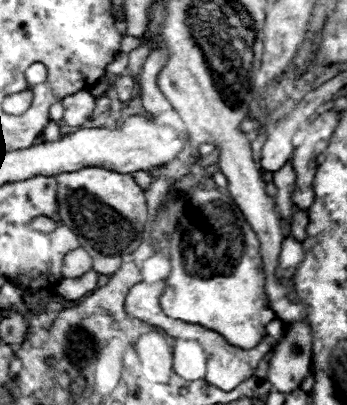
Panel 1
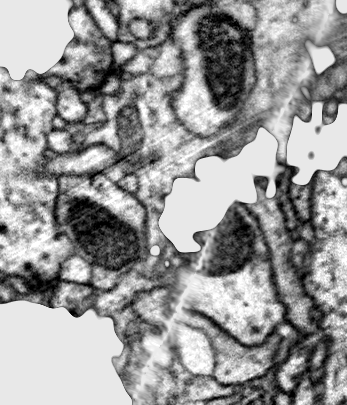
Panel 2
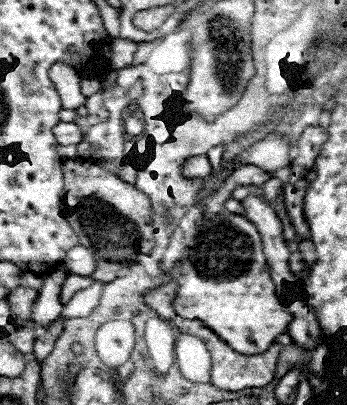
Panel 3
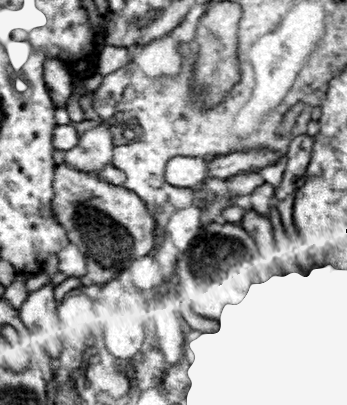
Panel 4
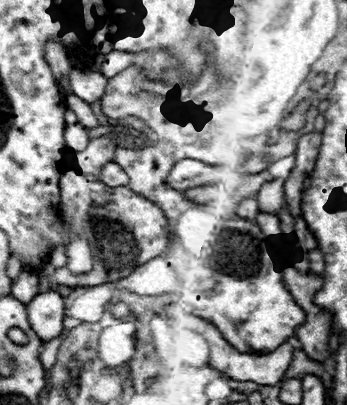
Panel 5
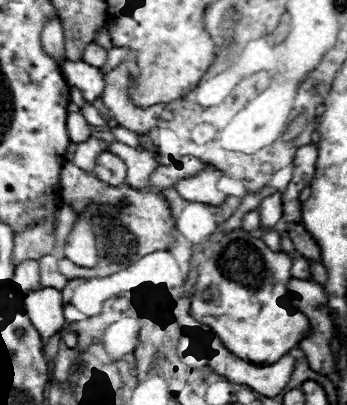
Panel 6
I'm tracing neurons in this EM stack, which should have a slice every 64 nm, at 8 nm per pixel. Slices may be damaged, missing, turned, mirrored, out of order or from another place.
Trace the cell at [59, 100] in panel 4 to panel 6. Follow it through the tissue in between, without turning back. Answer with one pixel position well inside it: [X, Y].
[53, 35]

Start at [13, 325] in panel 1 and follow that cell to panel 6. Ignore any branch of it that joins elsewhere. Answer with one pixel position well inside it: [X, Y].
[27, 278]

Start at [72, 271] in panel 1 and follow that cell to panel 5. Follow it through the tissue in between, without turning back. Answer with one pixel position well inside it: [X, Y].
[80, 261]

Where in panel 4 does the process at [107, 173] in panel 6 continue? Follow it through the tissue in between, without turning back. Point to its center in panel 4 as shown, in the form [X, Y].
[113, 175]

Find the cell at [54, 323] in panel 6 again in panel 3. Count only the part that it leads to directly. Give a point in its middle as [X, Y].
[48, 309]

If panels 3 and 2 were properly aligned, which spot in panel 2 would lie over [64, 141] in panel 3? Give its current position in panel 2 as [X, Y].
[61, 149]

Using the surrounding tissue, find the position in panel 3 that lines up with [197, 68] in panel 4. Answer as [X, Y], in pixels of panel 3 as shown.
[205, 65]

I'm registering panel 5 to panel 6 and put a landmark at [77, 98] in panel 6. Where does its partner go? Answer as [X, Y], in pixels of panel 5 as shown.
[76, 104]

